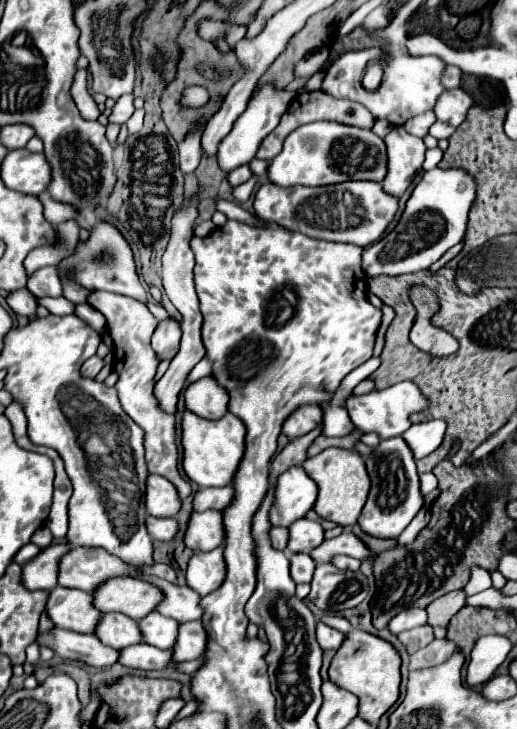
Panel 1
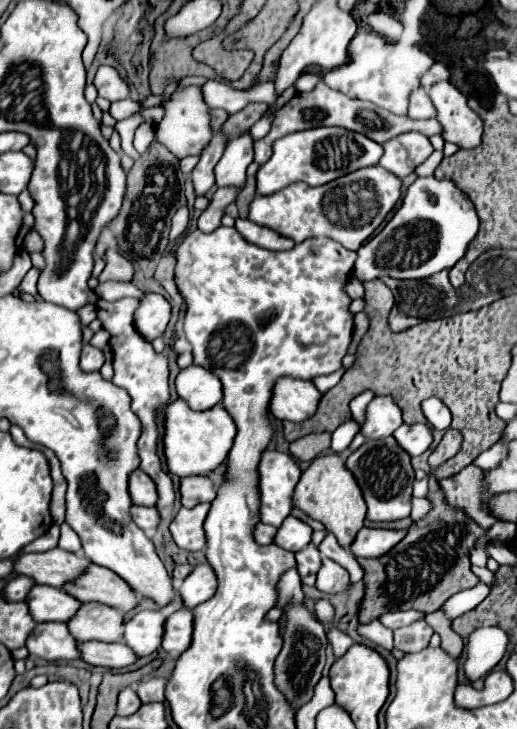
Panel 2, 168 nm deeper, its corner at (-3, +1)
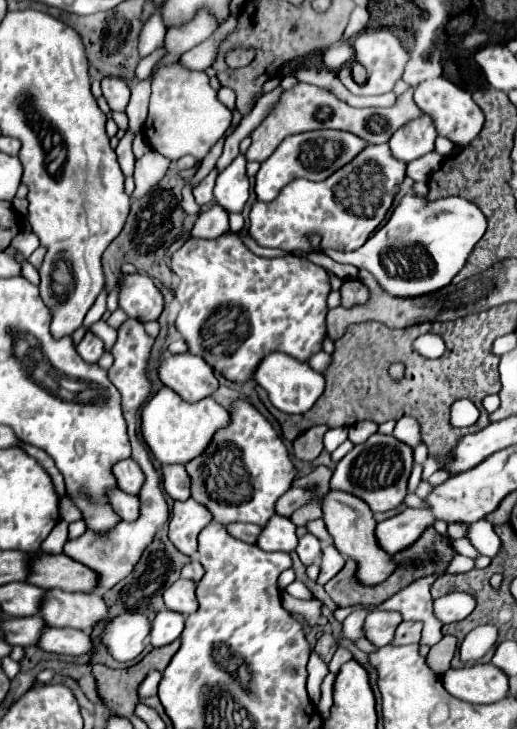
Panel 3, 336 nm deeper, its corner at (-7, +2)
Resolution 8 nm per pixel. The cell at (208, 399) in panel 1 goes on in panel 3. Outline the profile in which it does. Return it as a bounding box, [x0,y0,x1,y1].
[158,353,218,403]

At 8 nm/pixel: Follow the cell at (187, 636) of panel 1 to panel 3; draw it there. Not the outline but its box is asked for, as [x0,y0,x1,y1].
[150,611,186,647]

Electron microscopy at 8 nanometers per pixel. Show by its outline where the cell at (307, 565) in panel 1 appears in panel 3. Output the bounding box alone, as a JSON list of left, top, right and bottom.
[296,535,322,567]

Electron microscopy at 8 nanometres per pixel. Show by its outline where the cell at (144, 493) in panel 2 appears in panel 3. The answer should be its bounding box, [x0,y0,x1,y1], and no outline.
[114,459,144,495]

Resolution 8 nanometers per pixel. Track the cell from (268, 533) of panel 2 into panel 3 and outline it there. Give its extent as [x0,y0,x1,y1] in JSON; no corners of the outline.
[228,523,262,543]

